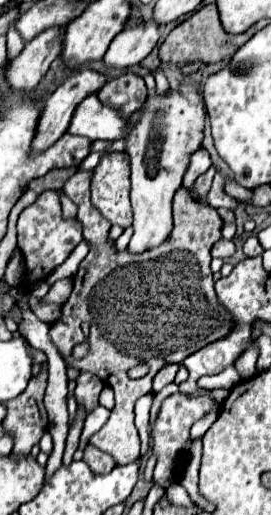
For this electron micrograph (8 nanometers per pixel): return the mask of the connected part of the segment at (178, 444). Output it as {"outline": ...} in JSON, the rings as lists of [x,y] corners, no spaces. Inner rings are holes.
{"outline":[[[175,393],[175,395],[169,395],[162,403],[158,416],[152,425],[151,435],[153,439],[153,455],[157,455],[155,483],[161,485],[163,489],[167,489],[171,483],[175,483],[173,465],[175,465],[177,455],[189,443],[189,429],[191,429],[191,425],[197,419],[201,419],[205,413],[209,413],[213,407],[217,407],[217,405],[207,395],[201,395],[201,397],[185,397],[181,393]]]}

